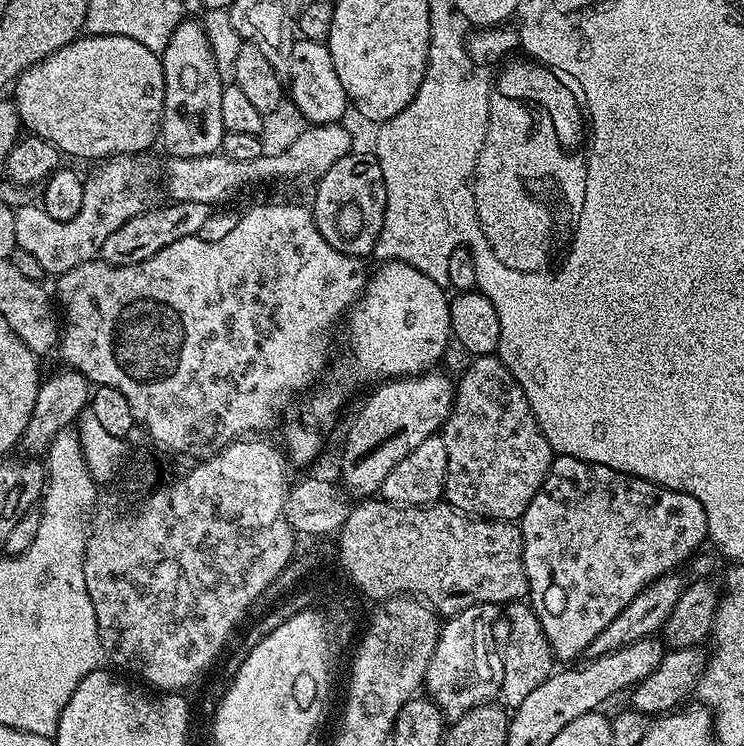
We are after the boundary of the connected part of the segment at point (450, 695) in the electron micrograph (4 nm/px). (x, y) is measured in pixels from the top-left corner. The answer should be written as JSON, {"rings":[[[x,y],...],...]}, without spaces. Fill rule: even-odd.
{"rings":[[[475,604],[443,621],[422,688],[438,706],[445,721],[462,718],[462,714],[479,704],[495,701],[500,695],[504,658],[498,644],[496,648],[496,612],[495,604]]]}

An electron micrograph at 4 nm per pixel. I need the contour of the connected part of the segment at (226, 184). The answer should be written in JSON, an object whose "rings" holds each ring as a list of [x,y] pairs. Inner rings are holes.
{"rings":[[[343,123],[335,124],[314,124],[305,127],[305,132],[300,132],[293,138],[292,144],[285,146],[281,152],[265,154],[258,158],[250,158],[250,162],[234,162],[230,158],[222,155],[203,156],[202,158],[178,158],[173,156],[165,159],[163,168],[162,164],[162,184],[168,187],[168,192],[173,201],[181,200],[182,202],[202,202],[209,206],[220,204],[223,200],[231,198],[235,192],[240,192],[243,188],[252,188],[255,184],[276,184],[279,180],[309,180],[315,182],[320,180],[326,174],[326,170],[330,170],[330,166],[334,166],[334,162],[338,162],[338,158],[347,156],[353,151],[352,136],[344,129]]]}

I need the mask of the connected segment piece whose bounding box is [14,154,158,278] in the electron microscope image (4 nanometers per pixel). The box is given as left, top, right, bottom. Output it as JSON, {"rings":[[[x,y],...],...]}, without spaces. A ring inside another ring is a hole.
{"rings":[[[143,155],[114,156],[103,161],[96,177],[84,185],[82,210],[70,222],[58,222],[50,218],[43,207],[20,206],[14,211],[14,238],[16,246],[26,250],[42,266],[42,270],[52,278],[58,278],[74,266],[82,266],[88,260],[97,259],[102,242],[130,218],[148,211],[157,203],[156,184],[158,168]]]}

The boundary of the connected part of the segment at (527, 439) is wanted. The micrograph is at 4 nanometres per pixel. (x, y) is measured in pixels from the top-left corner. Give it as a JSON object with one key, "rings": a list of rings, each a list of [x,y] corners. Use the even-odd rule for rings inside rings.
{"rings":[[[499,355],[478,356],[455,381],[456,397],[446,418],[442,435],[446,442],[446,478],[443,499],[470,516],[485,520],[519,521],[526,506],[538,494],[542,482],[552,471],[554,453],[546,442],[540,424],[530,410],[522,386],[501,362]]]}

